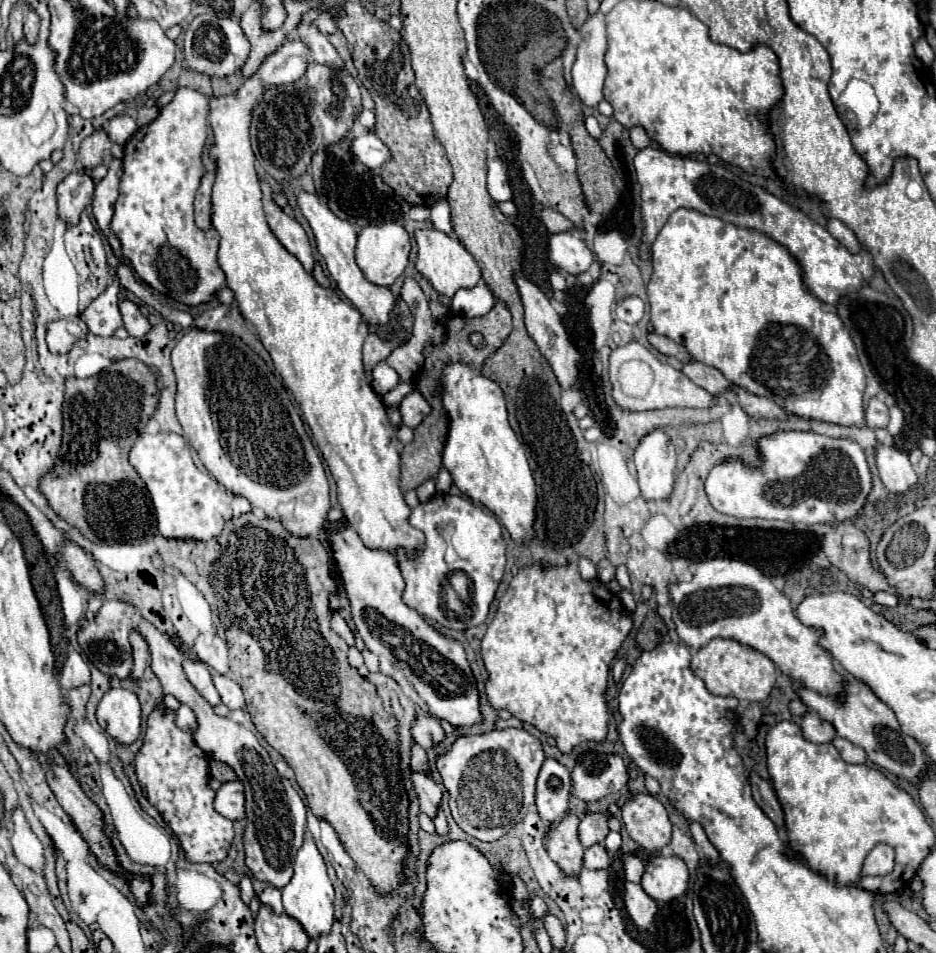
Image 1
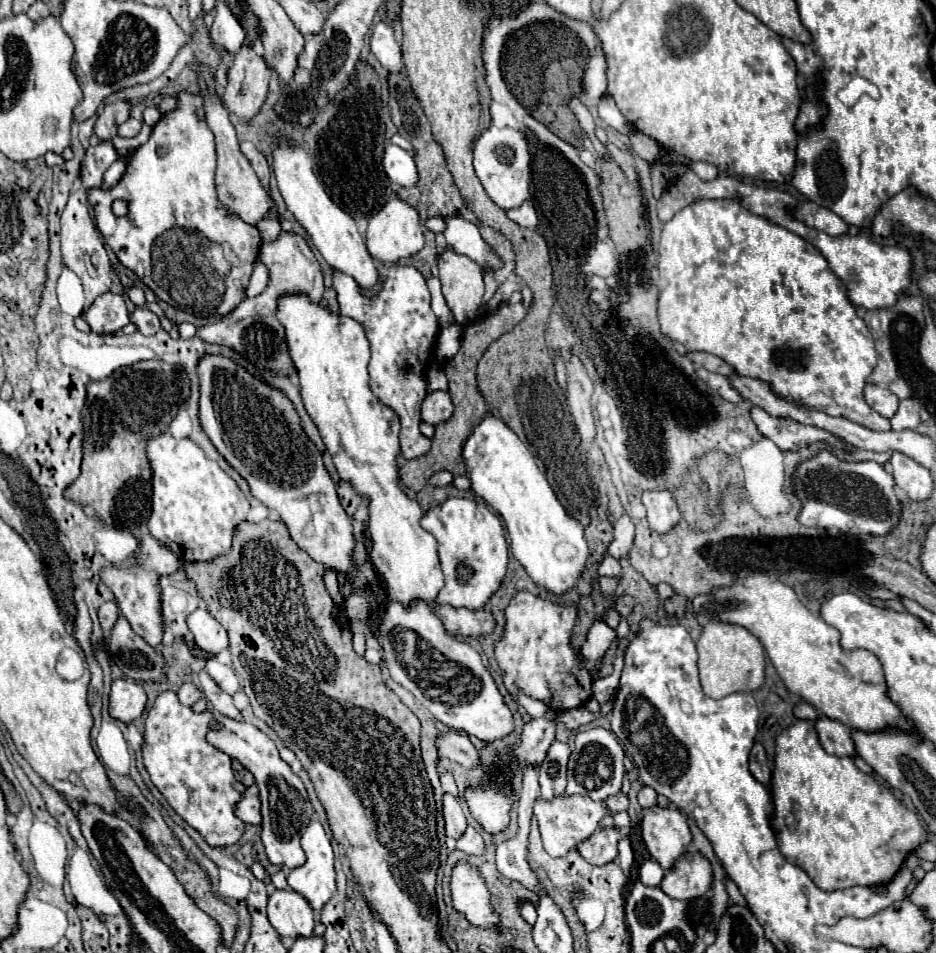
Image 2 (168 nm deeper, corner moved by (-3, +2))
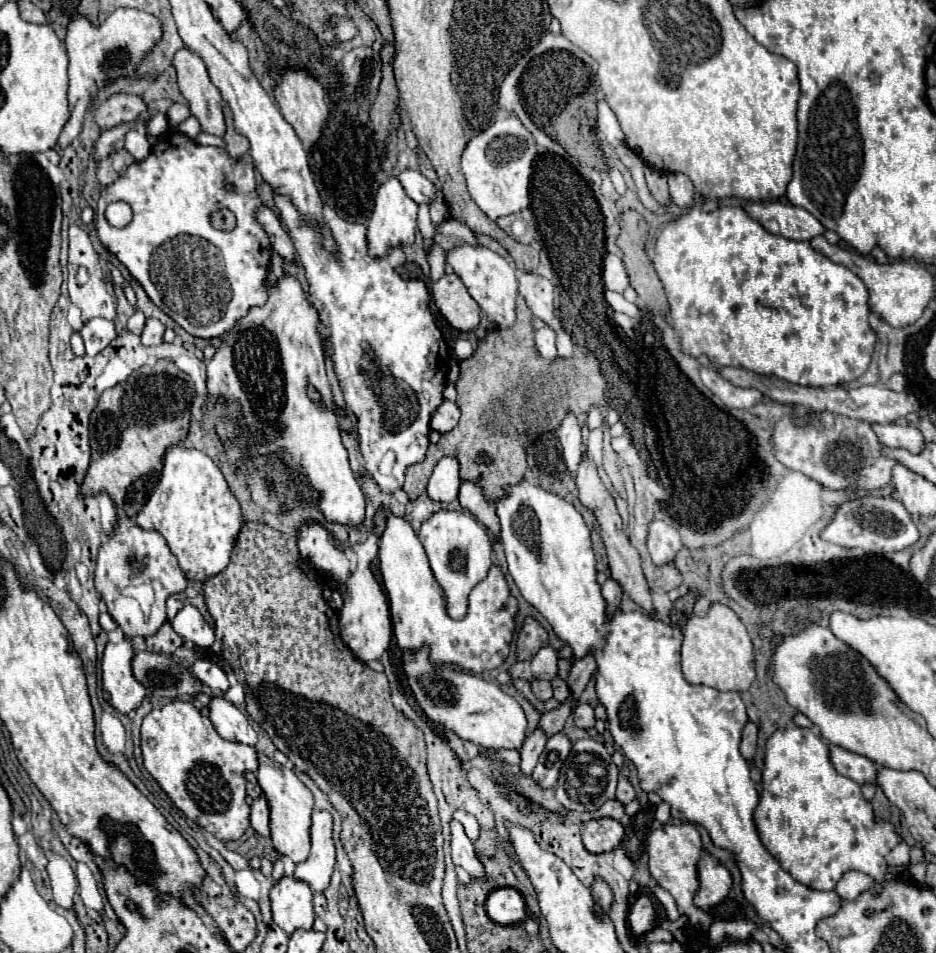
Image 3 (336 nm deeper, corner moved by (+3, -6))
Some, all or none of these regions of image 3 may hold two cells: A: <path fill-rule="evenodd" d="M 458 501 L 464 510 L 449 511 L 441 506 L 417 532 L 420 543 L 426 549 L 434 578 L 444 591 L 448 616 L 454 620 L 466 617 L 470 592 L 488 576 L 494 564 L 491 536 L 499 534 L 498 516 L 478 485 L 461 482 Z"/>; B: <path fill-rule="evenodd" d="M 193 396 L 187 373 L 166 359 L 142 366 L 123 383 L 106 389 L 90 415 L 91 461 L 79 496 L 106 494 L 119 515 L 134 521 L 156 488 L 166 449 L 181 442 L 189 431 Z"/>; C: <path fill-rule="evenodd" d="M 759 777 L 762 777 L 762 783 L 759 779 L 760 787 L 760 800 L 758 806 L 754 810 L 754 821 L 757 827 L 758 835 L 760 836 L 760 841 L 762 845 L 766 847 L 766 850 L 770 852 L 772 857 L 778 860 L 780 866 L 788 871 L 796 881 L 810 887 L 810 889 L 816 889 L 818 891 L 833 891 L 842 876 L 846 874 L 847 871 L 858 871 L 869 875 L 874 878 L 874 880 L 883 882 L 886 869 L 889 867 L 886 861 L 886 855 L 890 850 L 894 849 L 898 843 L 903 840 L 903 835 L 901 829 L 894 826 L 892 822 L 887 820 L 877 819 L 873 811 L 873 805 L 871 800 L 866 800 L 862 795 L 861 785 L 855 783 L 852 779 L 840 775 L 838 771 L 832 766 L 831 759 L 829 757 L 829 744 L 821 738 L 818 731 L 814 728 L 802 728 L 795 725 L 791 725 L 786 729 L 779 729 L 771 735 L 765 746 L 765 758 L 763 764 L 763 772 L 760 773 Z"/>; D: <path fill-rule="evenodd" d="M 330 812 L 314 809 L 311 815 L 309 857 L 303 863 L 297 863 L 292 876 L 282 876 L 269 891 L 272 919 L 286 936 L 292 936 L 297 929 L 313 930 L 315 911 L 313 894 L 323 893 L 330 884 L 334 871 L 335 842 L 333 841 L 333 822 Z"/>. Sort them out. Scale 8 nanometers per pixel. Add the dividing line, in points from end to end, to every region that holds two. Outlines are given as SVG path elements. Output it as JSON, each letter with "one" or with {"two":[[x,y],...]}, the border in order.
{"A":{"two":[[464,510],[478,519],[491,535]]},"B":"one","C":"one","D":{"two":[[290,876],[302,880],[313,893]]}}

